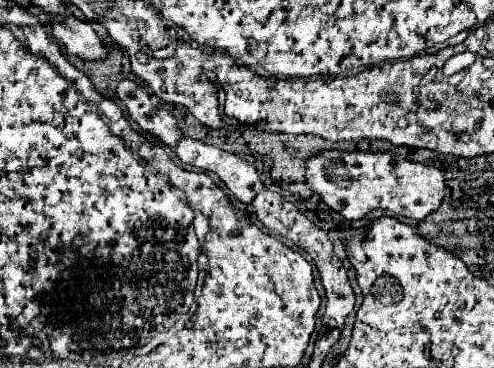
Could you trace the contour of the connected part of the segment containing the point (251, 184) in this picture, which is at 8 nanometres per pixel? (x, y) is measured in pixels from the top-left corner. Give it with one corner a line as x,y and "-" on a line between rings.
186,135
176,143
174,151
182,163
216,173
222,183
234,193
234,197
242,203
250,203
254,195
264,189
256,169
238,155
232,155

